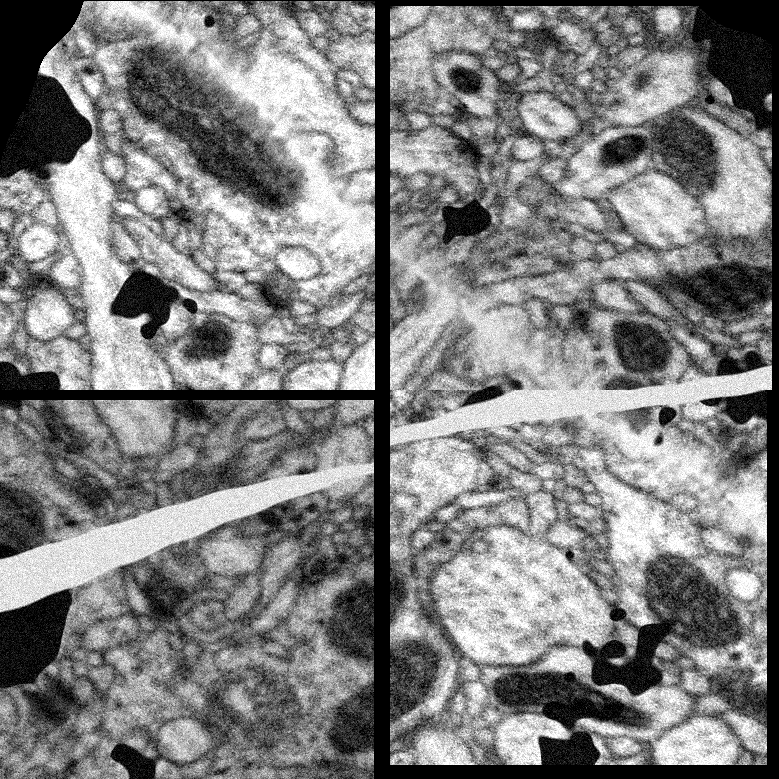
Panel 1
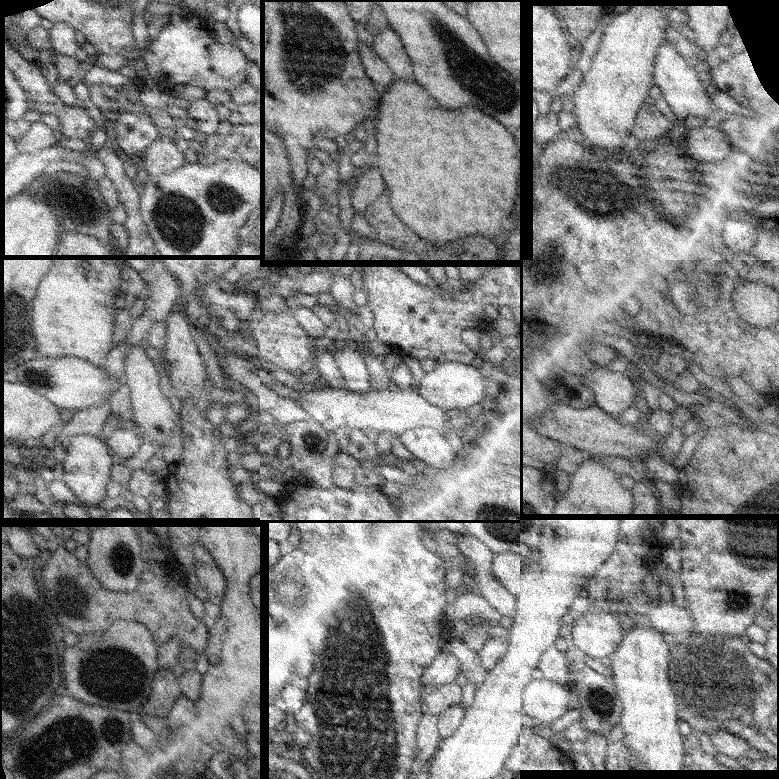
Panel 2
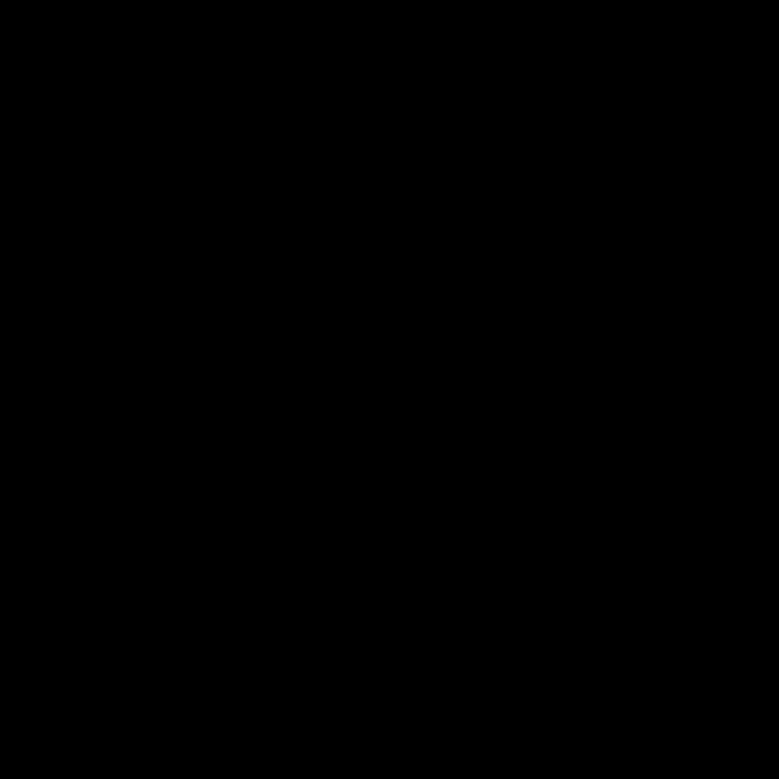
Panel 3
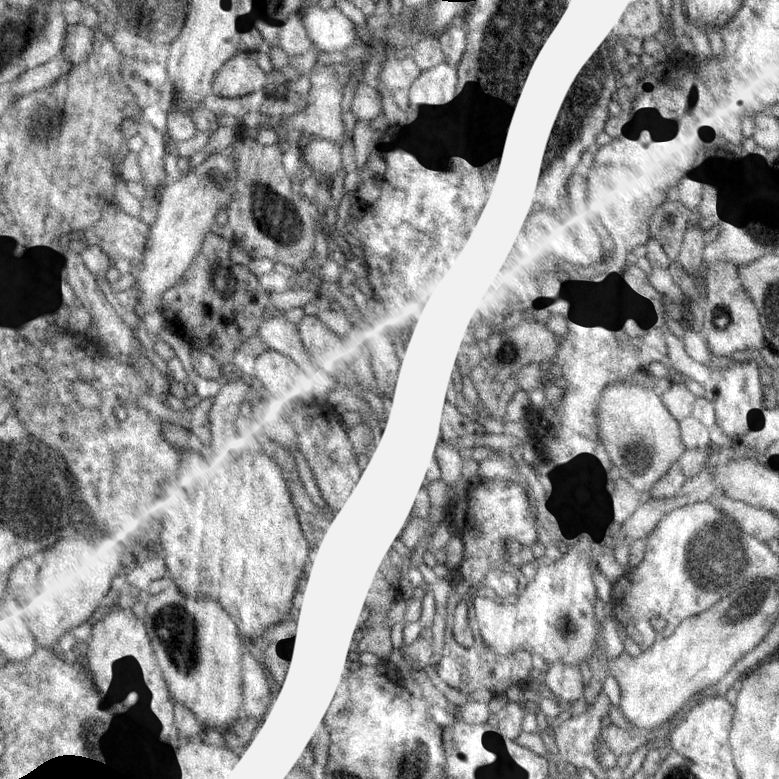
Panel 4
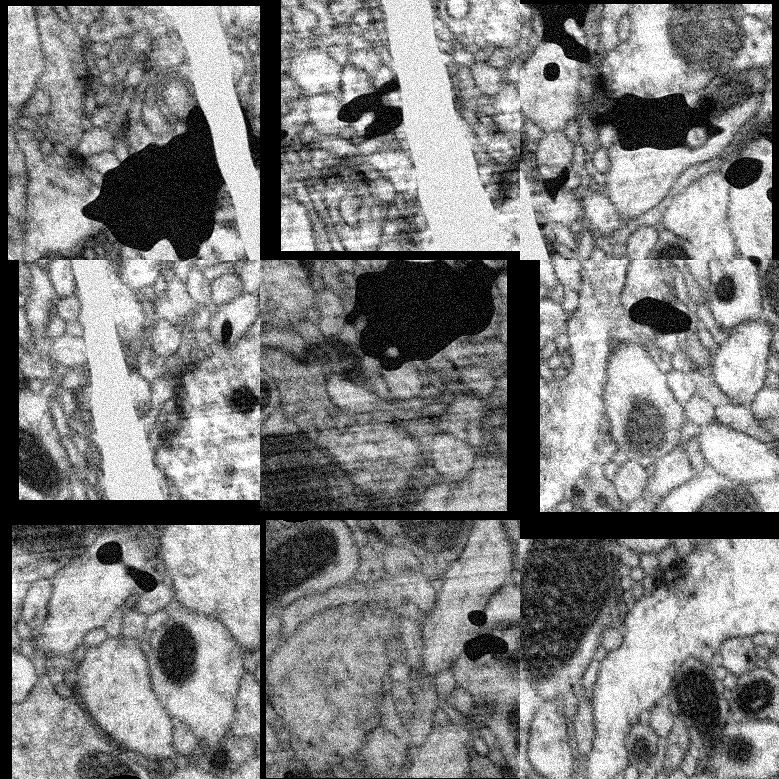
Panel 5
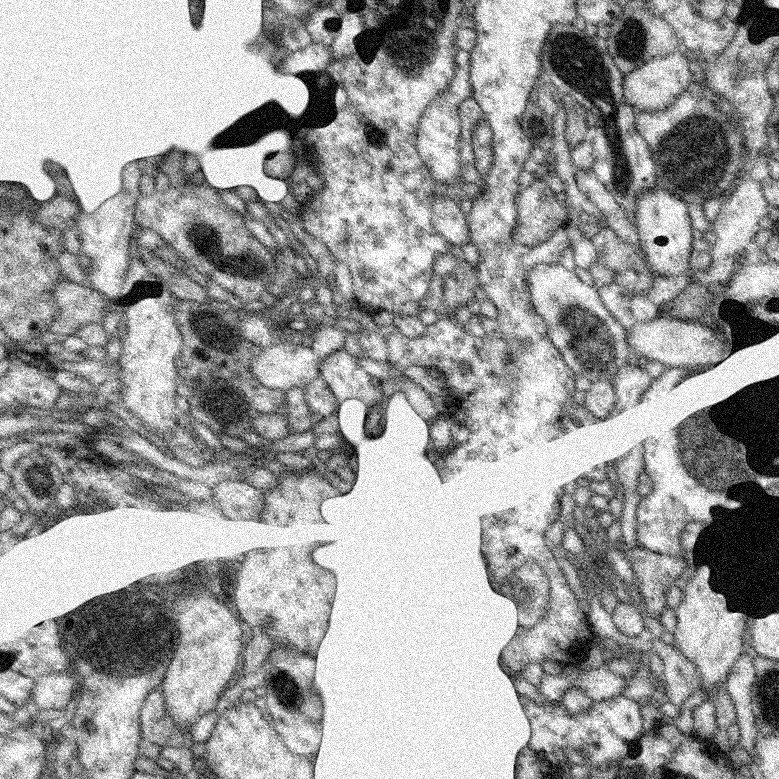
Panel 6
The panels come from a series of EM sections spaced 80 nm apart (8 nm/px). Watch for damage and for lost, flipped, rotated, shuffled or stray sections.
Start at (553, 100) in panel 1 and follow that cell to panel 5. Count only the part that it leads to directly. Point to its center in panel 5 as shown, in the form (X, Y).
(739, 367)

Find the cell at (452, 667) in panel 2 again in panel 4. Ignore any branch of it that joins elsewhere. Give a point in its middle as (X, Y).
(433, 94)

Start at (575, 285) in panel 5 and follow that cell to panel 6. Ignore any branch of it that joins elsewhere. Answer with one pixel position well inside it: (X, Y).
(448, 217)

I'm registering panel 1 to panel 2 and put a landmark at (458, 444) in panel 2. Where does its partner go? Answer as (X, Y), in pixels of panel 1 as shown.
(297, 417)

